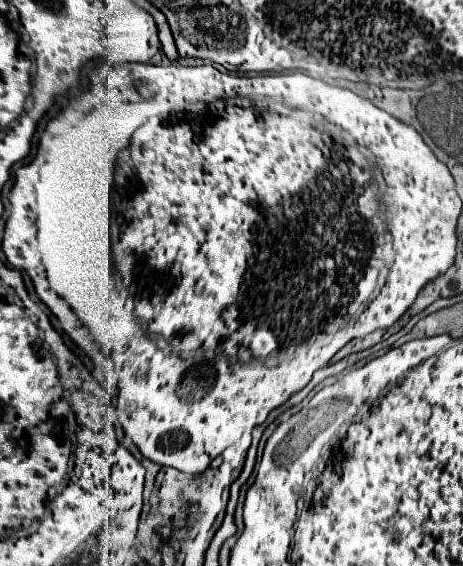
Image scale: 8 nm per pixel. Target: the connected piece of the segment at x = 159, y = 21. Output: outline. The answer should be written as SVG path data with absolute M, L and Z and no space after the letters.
M158 16L156 18L156 26L160 30L160 42L162 42L162 48L164 48L164 54L168 56L168 60L172 64L178 64L178 50L176 50L176 44L174 44L174 38L172 38L172 32L170 32L170 26L166 22L164 16Z

